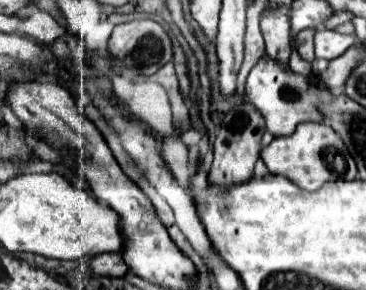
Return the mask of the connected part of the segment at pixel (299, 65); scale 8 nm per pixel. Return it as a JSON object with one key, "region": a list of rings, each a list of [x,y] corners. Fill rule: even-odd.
{"region":[[[292,46],[292,54],[290,54],[290,68],[292,68],[294,72],[298,72],[298,74],[304,74],[304,76],[312,74],[310,64],[308,64],[306,60],[302,60],[302,58],[300,58],[298,50],[294,50],[294,46]]]}

